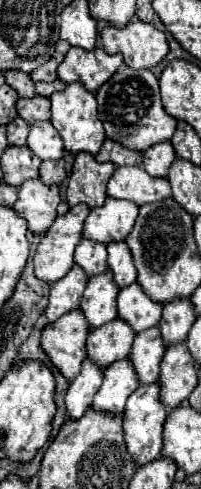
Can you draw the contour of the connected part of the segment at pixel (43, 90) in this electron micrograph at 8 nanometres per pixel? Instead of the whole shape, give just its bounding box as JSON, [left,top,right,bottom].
[35,80,67,96]

